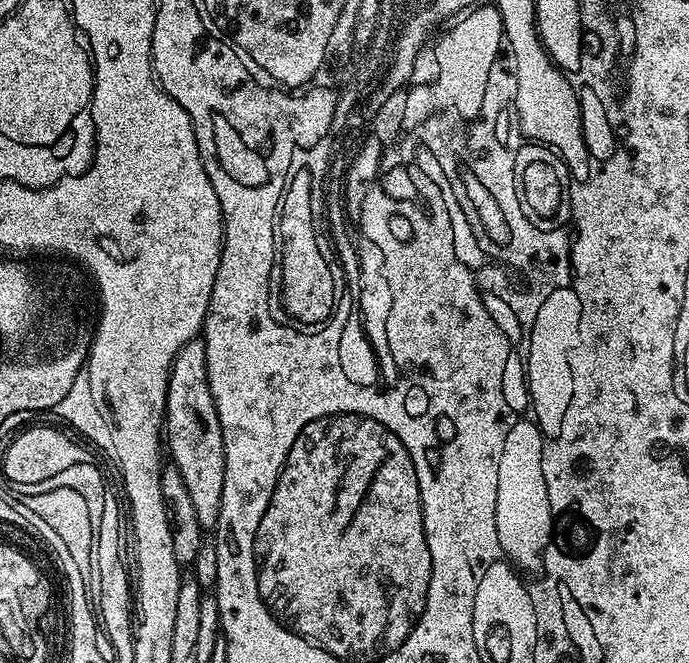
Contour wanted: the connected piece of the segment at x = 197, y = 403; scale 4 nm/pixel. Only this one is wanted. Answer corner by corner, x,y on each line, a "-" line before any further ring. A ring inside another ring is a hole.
203,339
186,342
178,352
168,375
168,393
164,407
166,425
166,452
170,462
182,474
190,502
201,529
215,529
218,514
222,510
222,486
224,485
224,443
222,426
218,422
218,410
214,406
214,394
210,394
210,378
206,370
206,346

